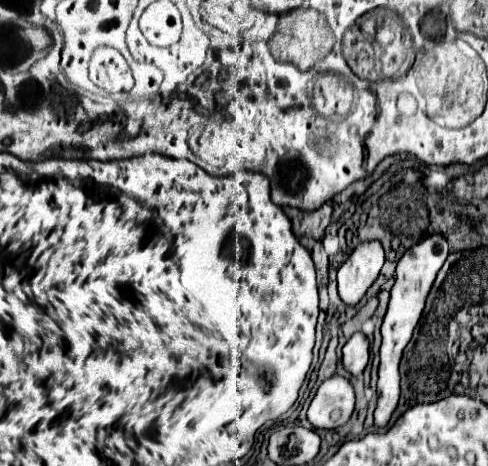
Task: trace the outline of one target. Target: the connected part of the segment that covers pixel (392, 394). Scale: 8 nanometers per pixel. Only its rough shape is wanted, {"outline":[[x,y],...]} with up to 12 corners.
{"outline":[[412,246],[396,266],[382,322],[378,406],[384,428],[400,398],[398,364],[450,246]]}

